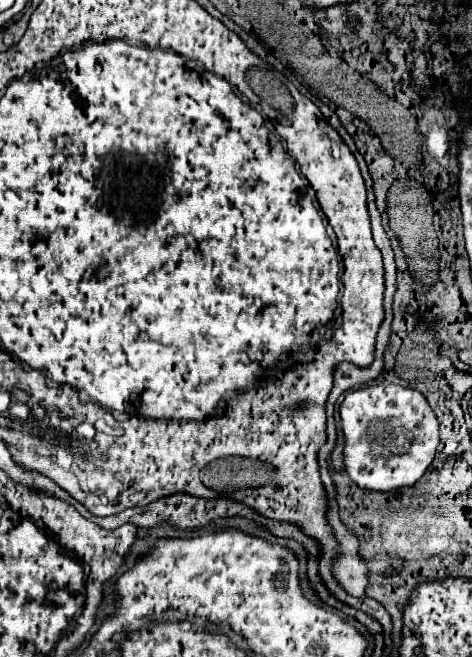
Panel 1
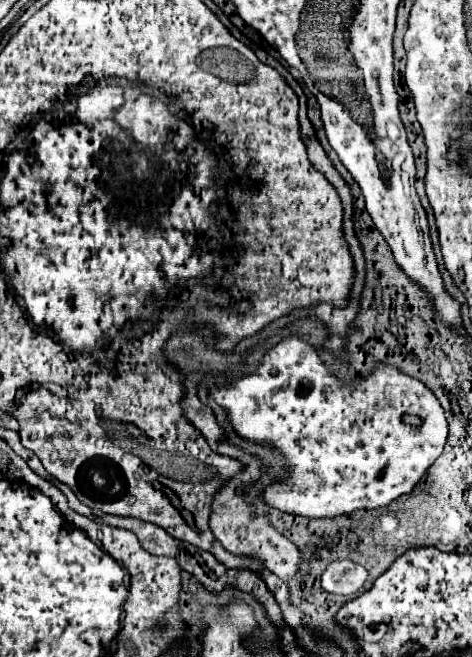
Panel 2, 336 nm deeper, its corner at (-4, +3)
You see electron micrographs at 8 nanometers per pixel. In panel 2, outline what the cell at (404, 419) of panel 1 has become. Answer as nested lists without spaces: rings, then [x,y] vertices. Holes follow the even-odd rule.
[[[283,340],[279,342],[271,354],[265,356],[265,360],[261,362],[261,366],[257,368],[257,372],[237,380],[235,384],[231,386],[225,386],[225,388],[219,388],[213,392],[213,398],[217,400],[219,406],[227,408],[231,414],[231,424],[235,426],[237,434],[247,438],[247,440],[253,440],[253,442],[259,442],[259,444],[273,444],[281,450],[281,454],[285,456],[285,462],[289,466],[289,474],[283,482],[277,482],[269,488],[265,488],[265,500],[267,504],[283,510],[283,512],[291,512],[291,514],[301,514],[301,516],[309,516],[309,518],[323,518],[323,516],[337,516],[337,514],[345,514],[345,512],[355,512],[355,510],[361,510],[361,508],[385,508],[389,506],[395,498],[411,492],[415,488],[415,484],[421,480],[421,476],[427,472],[427,468],[441,456],[443,452],[443,446],[445,446],[445,438],[447,438],[447,420],[445,420],[445,412],[439,404],[439,400],[435,398],[435,394],[419,380],[399,372],[397,368],[391,368],[391,366],[377,366],[373,370],[373,374],[357,380],[357,382],[351,382],[351,384],[345,384],[341,382],[339,378],[335,378],[333,374],[329,374],[321,362],[321,358],[317,356],[315,348],[311,348],[309,344],[301,342],[301,340]]]

